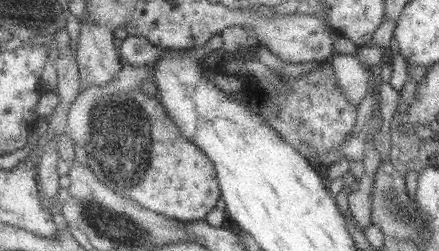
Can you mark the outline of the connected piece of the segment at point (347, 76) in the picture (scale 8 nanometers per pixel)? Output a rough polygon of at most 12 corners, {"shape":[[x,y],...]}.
{"shape":[[355,55],[329,60],[347,101],[367,95],[370,75]]}

